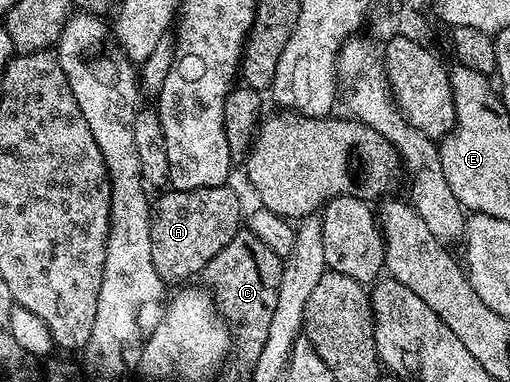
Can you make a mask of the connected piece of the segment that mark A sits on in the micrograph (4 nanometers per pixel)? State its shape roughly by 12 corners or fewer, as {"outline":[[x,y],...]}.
{"outline":[[231,184],[152,205],[161,281],[188,283],[241,232]]}

